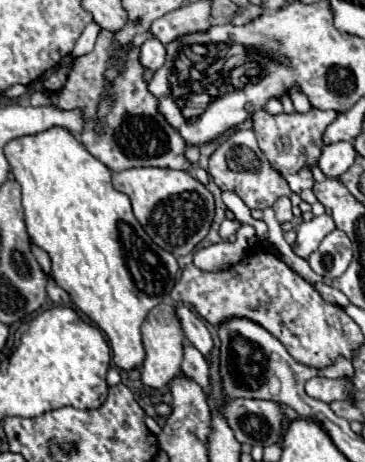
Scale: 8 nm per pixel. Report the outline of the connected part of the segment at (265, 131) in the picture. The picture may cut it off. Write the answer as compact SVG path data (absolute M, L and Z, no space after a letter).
M312 108L308 114L280 114L270 116L266 110L258 110L252 114L254 134L258 138L260 150L270 160L272 168L280 174L290 174L292 170L300 170L306 164L316 164L322 152L322 134L328 124L336 120L334 110L316 110Z

